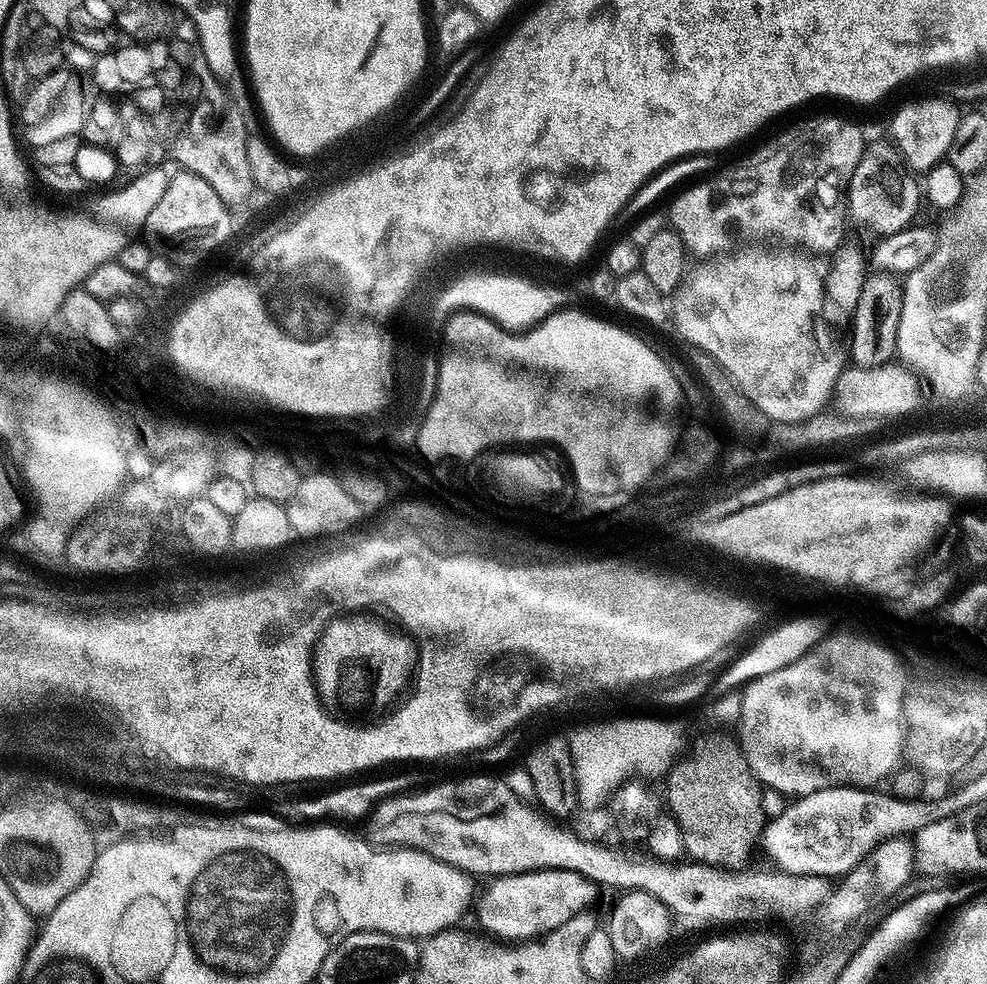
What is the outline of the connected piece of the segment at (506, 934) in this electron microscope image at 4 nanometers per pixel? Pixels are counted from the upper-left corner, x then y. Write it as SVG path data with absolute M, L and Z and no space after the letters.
M543 868L540 872L517 872L514 876L498 876L489 884L492 885L485 890L484 897L475 901L474 913L476 912L477 922L489 932L487 935L500 942L532 942L547 936L562 926L566 918L574 918L574 914L585 911L598 892L597 885L585 876L553 868Z

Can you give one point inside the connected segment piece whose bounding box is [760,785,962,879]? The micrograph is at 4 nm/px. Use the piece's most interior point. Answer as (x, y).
(825, 834)

